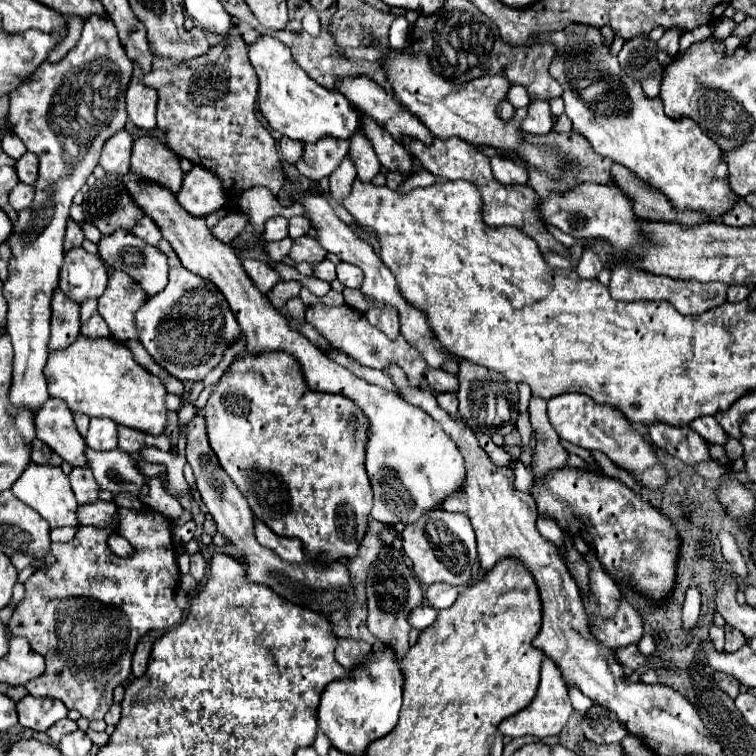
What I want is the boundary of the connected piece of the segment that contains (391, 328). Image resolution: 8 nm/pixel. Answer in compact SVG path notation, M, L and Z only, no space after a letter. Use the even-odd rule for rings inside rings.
M371 307L369 311L365 311L367 321L371 321L373 327L377 327L379 331L383 331L389 339L395 339L399 335L399 315L395 315L395 311L391 311L391 307Z

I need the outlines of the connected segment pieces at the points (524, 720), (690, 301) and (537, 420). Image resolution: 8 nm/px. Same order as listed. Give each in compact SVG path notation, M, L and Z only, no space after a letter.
M543 659L541 665L541 681L537 687L537 693L533 697L533 701L521 709L519 713L515 713L513 717L507 717L499 723L499 731L503 735L511 735L511 737L521 737L521 735L535 735L535 737L551 737L551 735L559 735L559 731L565 727L569 715L573 711L573 705L569 701L569 693L567 687L559 675L559 669L555 667L555 663L551 659Z
M619 263L613 273L611 273L611 283L609 283L609 293L613 299L617 301L669 301L677 311L681 311L683 315L701 315L721 303L725 303L725 291L727 285L725 283L697 283L697 281L675 281L669 277L661 277L661 275L653 275L641 269L633 269L627 263Z
M531 399L529 403L529 421L535 435L535 455L533 455L533 475L541 477L553 469L567 465L567 451L561 447L561 441L547 419L547 407L543 399Z

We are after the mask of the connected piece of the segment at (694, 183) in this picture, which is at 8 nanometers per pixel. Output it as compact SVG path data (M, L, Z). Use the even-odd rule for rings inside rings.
M567 27L565 31L547 33L543 43L553 43L559 51L559 59L551 65L551 75L563 87L563 101L567 103L565 115L573 121L573 129L585 135L599 155L625 165L639 179L651 183L677 211L705 213L707 221L719 221L731 211L739 195L729 189L729 167L723 161L723 149L695 121L669 119L659 97L647 99L639 83L627 77L619 61L609 55L599 29ZM575 83L597 83L593 87L597 93L591 101L585 101L579 93L581 87L575 87Z

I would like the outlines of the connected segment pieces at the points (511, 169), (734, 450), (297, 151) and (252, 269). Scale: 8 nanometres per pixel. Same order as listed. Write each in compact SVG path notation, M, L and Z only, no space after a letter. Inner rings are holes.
M503 155L491 157L491 169L499 183L517 185L527 183L527 171L523 165L517 165L513 159L503 159Z
M729 439L723 445L723 449L725 449L725 455L727 455L729 461L735 461L735 459L739 459L743 455L743 447L741 447L741 443L737 439Z
M281 137L279 147L281 147L281 153L287 163L297 163L303 157L303 143L295 143L293 139Z
M243 259L243 269L263 295L267 295L273 289L273 285L279 281L279 275L267 263L257 259Z

